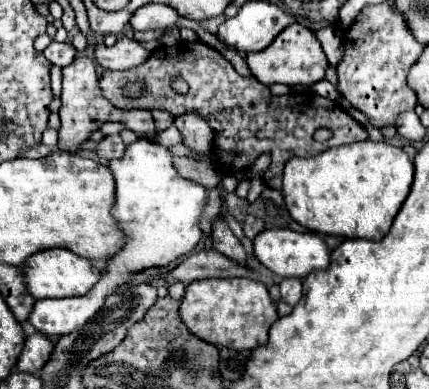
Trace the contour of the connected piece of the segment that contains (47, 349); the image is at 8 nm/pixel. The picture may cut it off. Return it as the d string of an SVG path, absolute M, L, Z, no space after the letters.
M34 333L26 339L26 345L18 359L16 369L24 373L38 373L50 359L52 351L54 351L52 341L44 333Z

